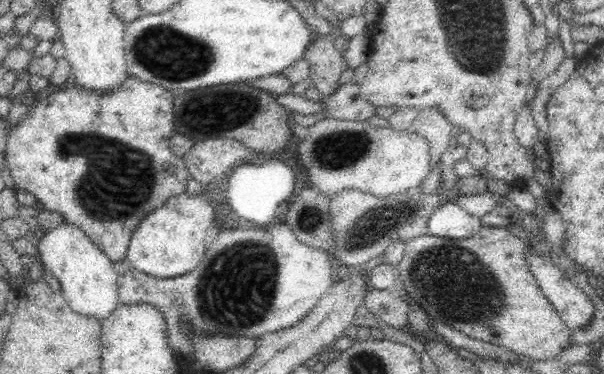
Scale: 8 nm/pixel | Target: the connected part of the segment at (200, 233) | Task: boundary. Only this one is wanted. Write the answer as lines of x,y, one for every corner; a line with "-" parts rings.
184,192
171,197
144,216
132,234
126,260
132,269
156,278
182,276
194,270
207,253
212,218
214,207
210,206
210,200
204,196
204,192
196,196
188,196

